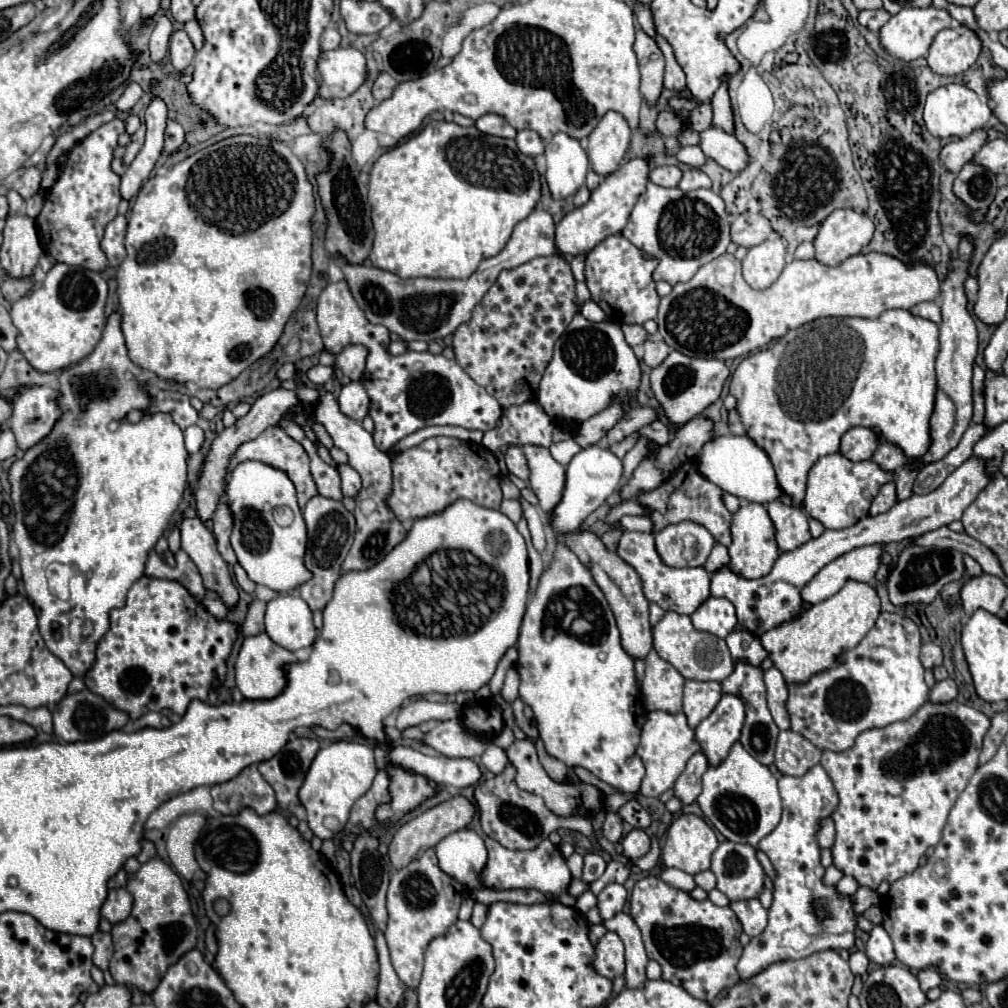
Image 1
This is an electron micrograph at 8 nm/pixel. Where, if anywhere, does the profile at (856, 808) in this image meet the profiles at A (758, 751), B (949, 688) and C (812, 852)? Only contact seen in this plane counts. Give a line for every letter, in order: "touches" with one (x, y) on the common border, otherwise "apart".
A: apart
B: touches (942, 702)
C: touches (833, 786)

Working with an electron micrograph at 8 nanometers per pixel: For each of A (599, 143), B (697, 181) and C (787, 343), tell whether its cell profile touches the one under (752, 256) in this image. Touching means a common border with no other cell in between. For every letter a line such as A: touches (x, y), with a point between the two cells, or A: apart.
A: apart
B: apart
C: apart

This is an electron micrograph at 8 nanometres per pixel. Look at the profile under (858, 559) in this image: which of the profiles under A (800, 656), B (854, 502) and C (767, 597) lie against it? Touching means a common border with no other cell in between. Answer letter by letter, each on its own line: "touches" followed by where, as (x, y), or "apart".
A: touches (841, 588)
B: apart
C: touches (833, 560)

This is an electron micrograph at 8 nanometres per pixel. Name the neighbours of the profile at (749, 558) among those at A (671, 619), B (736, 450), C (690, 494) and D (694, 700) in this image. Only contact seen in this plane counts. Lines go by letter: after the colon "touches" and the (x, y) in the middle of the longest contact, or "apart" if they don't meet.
A: apart
B: touches (755, 502)
C: touches (729, 530)
D: apart

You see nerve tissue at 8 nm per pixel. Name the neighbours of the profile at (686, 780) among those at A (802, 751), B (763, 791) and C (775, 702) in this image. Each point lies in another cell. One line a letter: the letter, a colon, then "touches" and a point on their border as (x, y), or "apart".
A: apart
B: touches (701, 786)
C: apart

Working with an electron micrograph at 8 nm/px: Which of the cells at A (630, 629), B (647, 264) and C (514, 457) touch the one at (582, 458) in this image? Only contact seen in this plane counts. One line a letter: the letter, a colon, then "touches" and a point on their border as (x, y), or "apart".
A: touches (568, 531)
B: apart
C: apart

